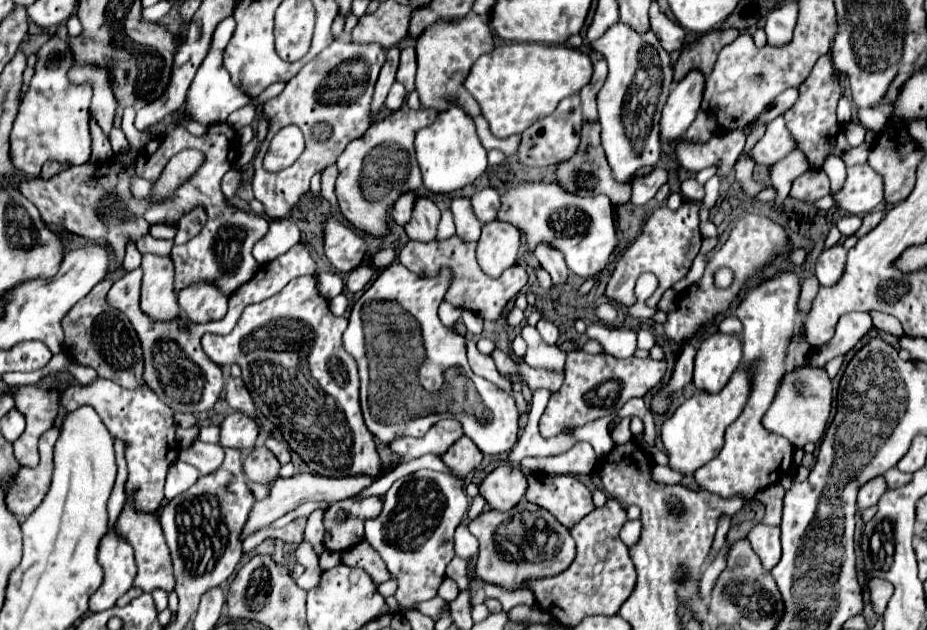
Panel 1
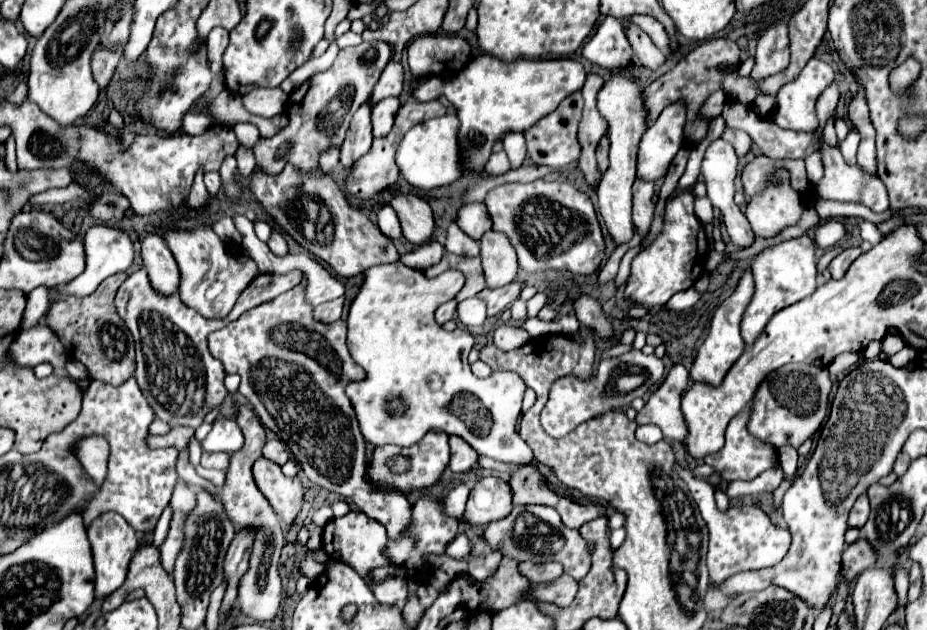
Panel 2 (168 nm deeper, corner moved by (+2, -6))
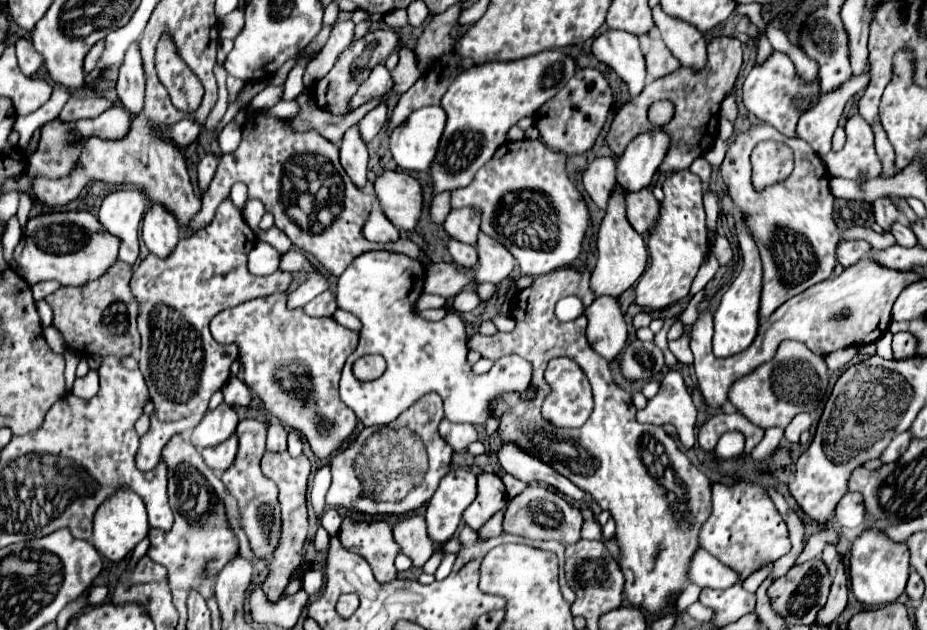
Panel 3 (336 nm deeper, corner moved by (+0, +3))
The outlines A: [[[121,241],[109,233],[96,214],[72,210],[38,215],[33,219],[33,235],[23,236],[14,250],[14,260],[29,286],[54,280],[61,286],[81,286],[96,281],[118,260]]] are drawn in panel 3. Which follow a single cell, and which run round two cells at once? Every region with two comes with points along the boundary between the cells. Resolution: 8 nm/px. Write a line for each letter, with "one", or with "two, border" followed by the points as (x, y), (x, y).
A: one

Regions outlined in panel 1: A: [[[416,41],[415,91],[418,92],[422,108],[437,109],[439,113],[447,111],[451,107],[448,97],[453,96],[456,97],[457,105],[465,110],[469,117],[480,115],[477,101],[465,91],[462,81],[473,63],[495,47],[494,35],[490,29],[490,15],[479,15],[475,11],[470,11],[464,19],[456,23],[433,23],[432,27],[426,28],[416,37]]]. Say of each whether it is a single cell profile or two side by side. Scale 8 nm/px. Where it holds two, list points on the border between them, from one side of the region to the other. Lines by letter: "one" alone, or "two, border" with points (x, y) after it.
A: one

